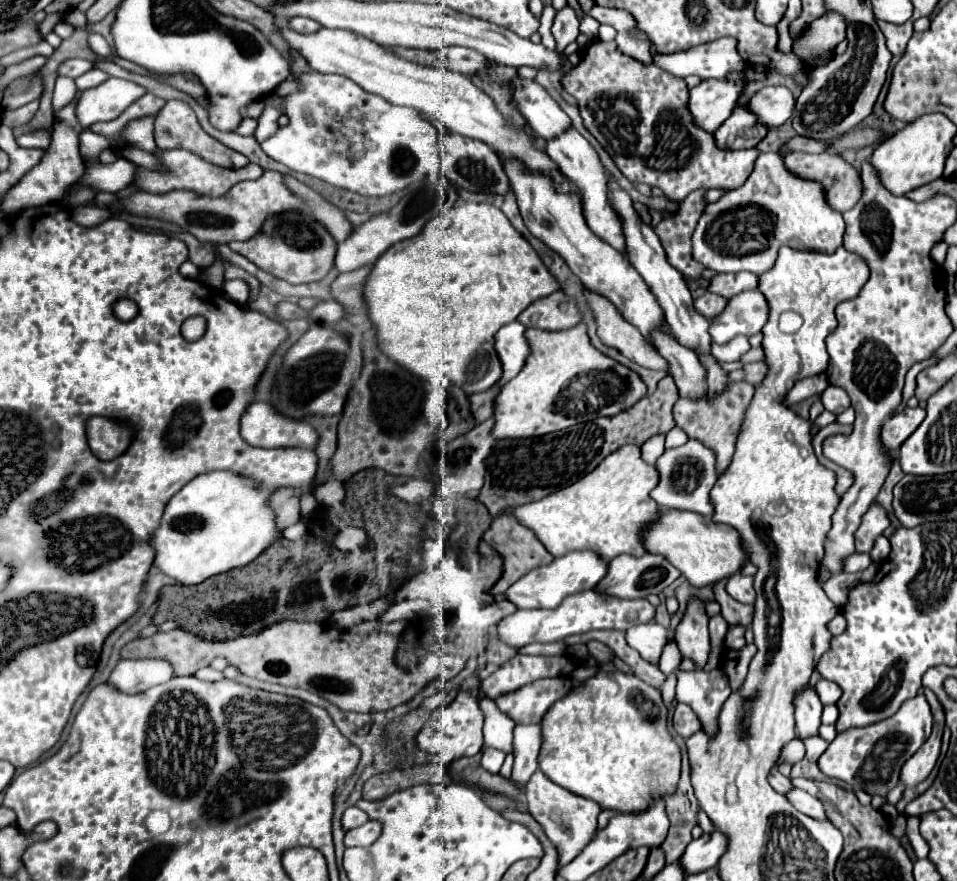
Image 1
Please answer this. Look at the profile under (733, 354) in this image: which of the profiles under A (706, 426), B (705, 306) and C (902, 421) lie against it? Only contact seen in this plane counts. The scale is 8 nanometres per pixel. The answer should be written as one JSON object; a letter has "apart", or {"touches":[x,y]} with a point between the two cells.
{"A":"apart","B":"apart","C":"apart"}

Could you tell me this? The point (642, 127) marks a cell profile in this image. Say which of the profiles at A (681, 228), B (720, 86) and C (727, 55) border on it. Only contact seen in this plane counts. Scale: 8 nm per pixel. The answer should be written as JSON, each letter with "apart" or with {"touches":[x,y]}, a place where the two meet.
{"A":{"touches":[690,193]},"B":{"touches":[691,116]},"C":{"touches":[666,71]}}

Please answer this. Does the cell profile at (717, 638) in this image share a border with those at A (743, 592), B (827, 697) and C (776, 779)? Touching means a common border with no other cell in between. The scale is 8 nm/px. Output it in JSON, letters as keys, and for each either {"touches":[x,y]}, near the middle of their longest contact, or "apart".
{"A":"apart","B":"apart","C":"apart"}

